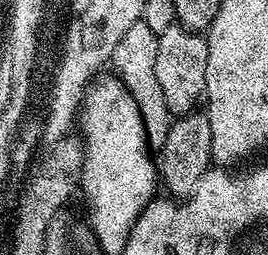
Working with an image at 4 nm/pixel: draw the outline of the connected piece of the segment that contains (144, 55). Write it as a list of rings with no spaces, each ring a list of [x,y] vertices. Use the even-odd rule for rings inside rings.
[[[144,20],[132,24],[131,29],[120,38],[116,49],[110,59],[110,64],[115,75],[126,87],[135,101],[143,120],[147,147],[154,152],[160,152],[164,141],[168,138],[168,130],[172,123],[172,117],[164,102],[164,94],[156,79],[155,66],[156,55],[159,50],[158,35],[154,33]]]

